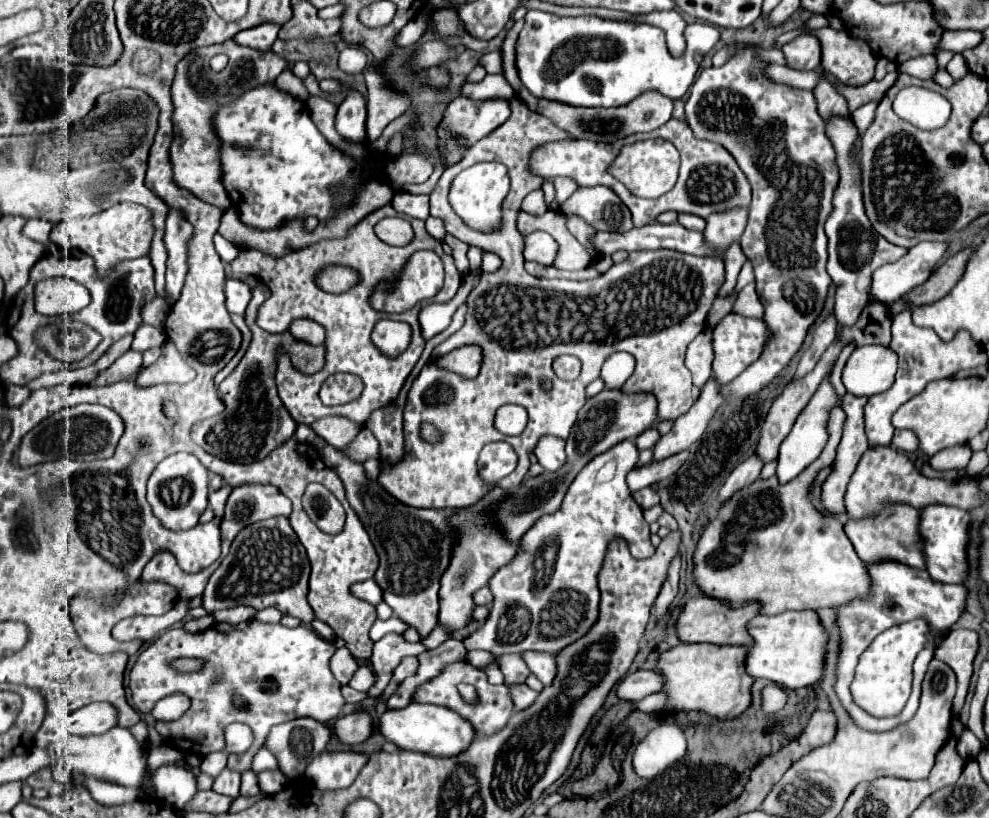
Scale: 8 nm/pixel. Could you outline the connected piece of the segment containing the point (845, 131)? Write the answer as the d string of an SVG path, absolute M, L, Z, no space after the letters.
M833 114L825 122L825 130L829 140L833 142L835 154L837 154L837 166L839 166L839 184L833 198L833 212L829 214L825 222L825 234L829 238L829 258L827 258L827 274L831 276L833 284L837 286L835 292L835 316L839 326L855 324L859 316L859 308L867 304L869 300L869 286L871 286L871 274L895 260L897 256L903 256L907 248L899 248L887 240L883 240L871 226L869 218L863 210L863 198L861 198L861 170L857 166L857 160L853 156L853 148L859 140L859 128L855 126L851 116L839 116Z

